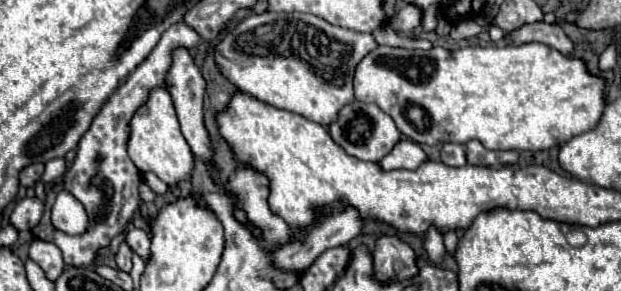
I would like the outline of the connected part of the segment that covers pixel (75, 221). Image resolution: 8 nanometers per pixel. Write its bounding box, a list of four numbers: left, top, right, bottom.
[51,191,87,235]

